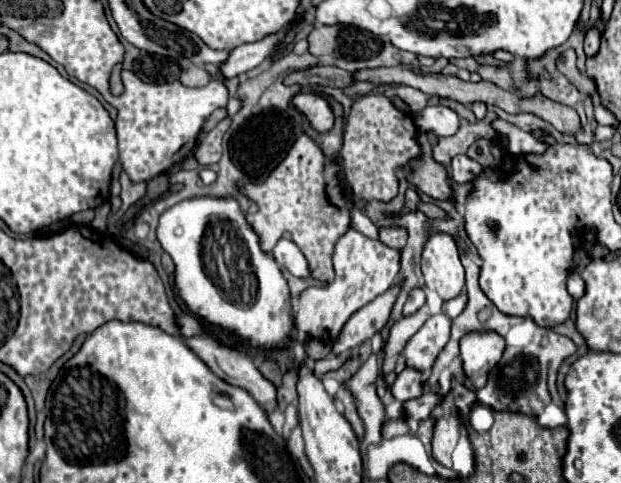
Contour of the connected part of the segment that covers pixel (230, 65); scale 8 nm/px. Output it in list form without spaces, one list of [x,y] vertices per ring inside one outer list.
[[[285,29],[275,33],[275,35],[269,35],[267,39],[259,41],[259,43],[247,43],[247,45],[239,45],[235,47],[229,57],[219,65],[219,73],[225,77],[225,79],[233,79],[237,75],[243,75],[251,69],[255,69],[257,65],[261,65],[269,55],[271,51],[275,49],[275,45],[285,37]]]

